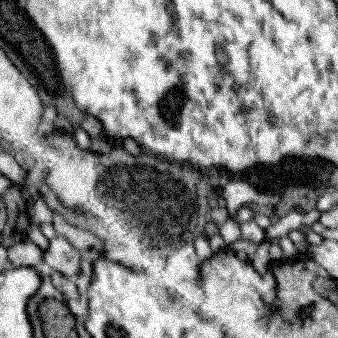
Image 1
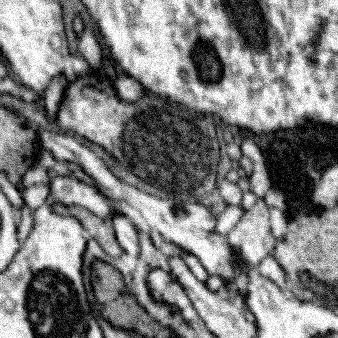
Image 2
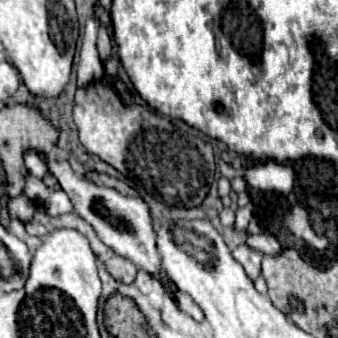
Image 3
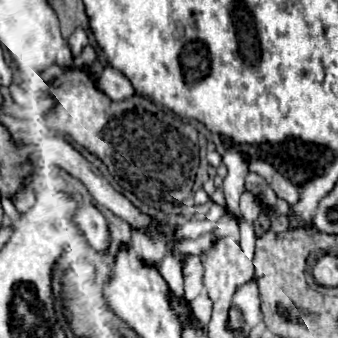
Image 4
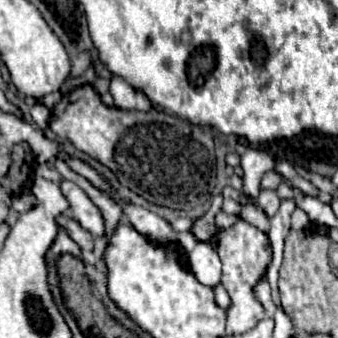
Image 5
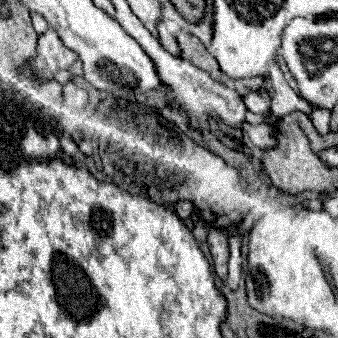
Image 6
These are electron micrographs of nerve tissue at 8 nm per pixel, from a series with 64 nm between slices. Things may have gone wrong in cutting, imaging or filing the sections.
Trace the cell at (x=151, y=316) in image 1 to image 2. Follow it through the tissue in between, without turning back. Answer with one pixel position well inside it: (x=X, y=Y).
(x=165, y=286)

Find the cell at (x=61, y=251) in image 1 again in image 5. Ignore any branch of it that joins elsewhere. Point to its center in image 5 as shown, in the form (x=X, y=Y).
(x=89, y=216)

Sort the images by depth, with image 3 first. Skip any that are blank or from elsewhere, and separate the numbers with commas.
3, 6, 2, 4, 5, 1

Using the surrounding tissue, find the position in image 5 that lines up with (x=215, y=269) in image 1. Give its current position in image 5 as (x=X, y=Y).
(x=231, y=235)

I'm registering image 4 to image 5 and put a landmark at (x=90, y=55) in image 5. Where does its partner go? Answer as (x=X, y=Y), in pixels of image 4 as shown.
(x=81, y=42)

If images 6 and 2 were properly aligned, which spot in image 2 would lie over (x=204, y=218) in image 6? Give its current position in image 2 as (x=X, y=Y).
(x=110, y=78)

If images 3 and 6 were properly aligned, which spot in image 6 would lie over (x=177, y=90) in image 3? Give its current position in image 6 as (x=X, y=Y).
(x=141, y=229)

